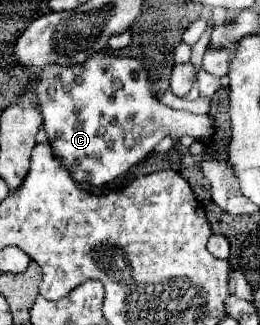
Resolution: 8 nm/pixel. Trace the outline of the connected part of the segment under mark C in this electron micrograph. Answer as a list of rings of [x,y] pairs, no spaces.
[[[99,51],[83,65],[45,67],[35,87],[49,143],[79,183],[105,185],[115,181],[145,159],[163,137],[189,135],[209,143],[215,133],[209,115],[175,111],[157,101],[137,59],[109,57]]]

